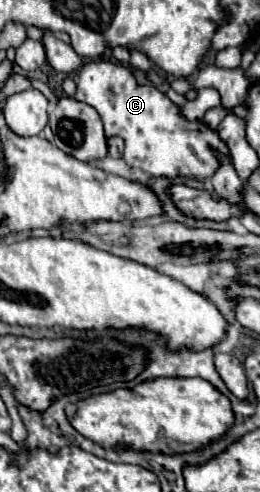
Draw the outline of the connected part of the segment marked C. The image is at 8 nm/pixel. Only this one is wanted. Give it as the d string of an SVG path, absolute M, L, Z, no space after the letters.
M109 61L83 65L73 99L97 109L105 125L105 135L123 137L122 159L127 164L136 163L151 177L193 177L197 181L205 181L219 169L219 155L229 157L229 149L225 141L219 139L217 131L207 127L203 121L187 121L181 117L179 107L173 105L157 87L139 85L129 67L113 65Z

